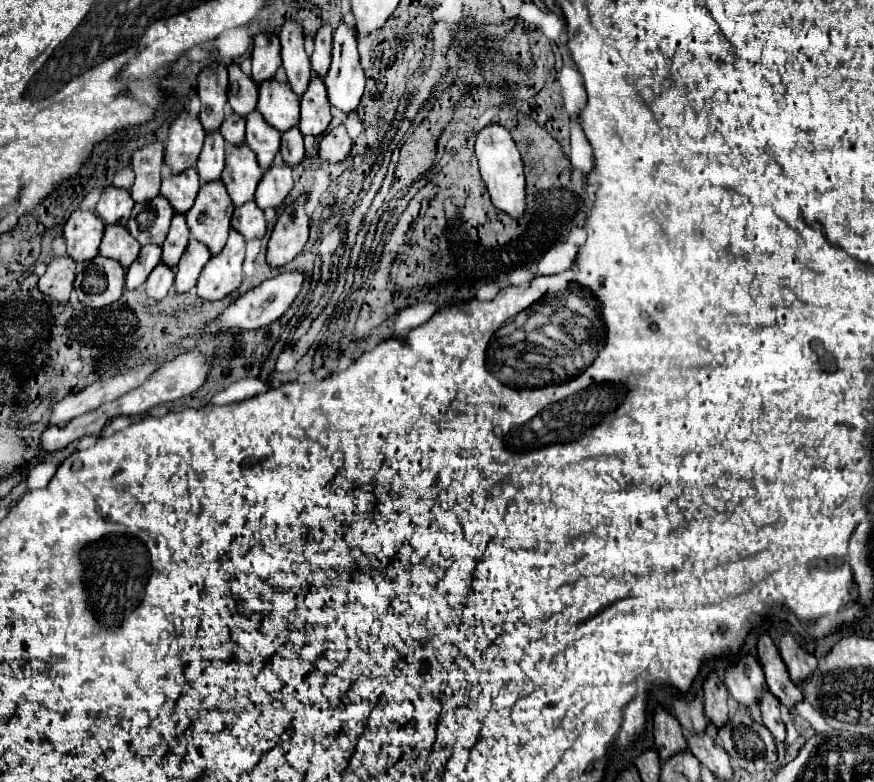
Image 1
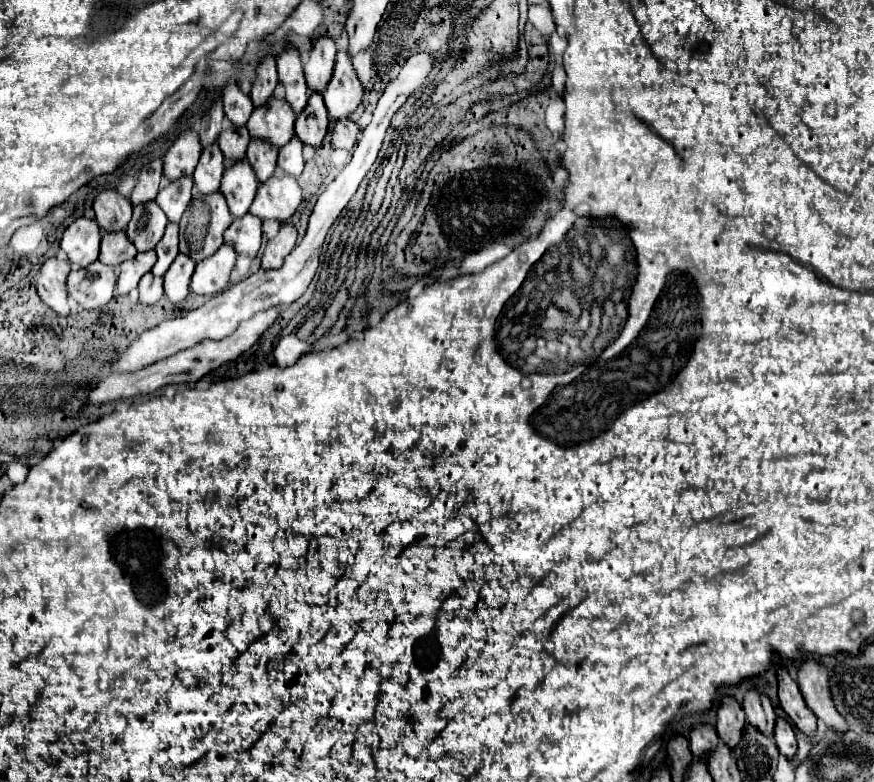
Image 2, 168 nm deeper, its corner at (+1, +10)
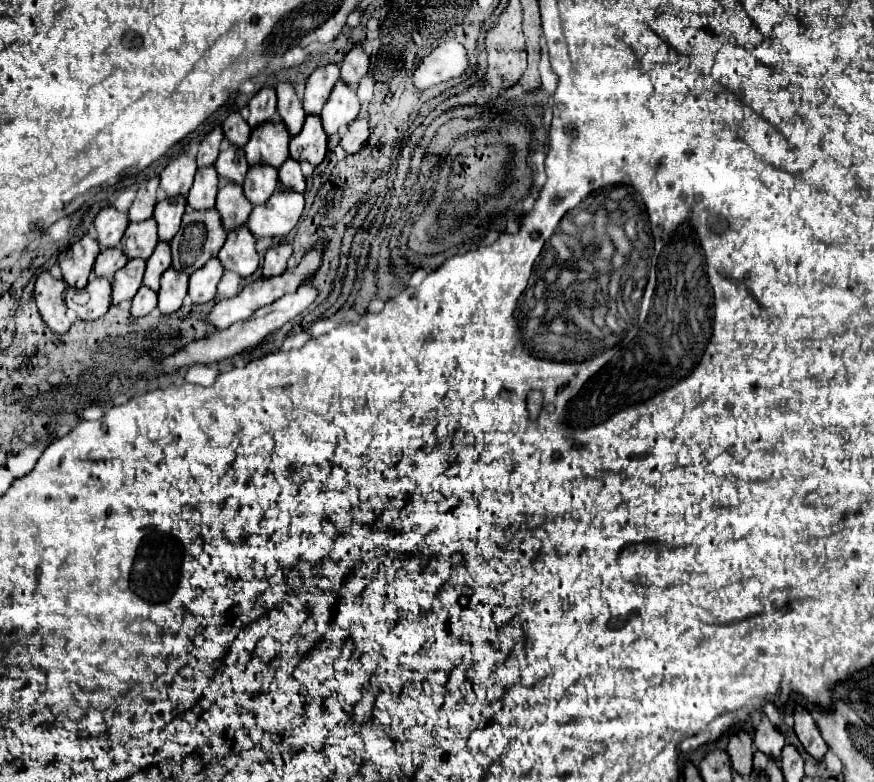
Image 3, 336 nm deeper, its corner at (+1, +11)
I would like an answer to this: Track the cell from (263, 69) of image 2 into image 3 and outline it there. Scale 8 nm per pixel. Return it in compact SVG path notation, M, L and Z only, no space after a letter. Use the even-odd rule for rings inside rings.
M263 88L259 90L251 100L249 100L249 120L247 124L251 128L257 128L263 122L269 122L275 114L275 104L277 104L277 96L273 88Z

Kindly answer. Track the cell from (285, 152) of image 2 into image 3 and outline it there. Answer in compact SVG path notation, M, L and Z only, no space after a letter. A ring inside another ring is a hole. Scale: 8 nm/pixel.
M287 160L283 168L279 168L279 188L281 190L295 190L303 192L305 190L305 178L301 174L301 166L295 164L295 160Z

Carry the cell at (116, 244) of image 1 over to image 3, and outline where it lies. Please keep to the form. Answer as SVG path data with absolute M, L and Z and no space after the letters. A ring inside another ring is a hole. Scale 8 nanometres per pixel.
M109 248L109 250L101 250L101 254L95 260L95 268L93 272L97 276L105 276L105 278L113 278L115 272L119 268L123 268L129 260L123 256L123 252L119 252L119 248Z

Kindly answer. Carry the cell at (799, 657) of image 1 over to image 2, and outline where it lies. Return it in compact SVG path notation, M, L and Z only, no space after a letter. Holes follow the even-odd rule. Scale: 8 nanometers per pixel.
M805 659L797 671L797 683L805 697L807 707L819 719L823 719L825 725L837 731L847 731L843 717L833 707L833 701L829 695L829 677L827 677L827 669L823 667L823 663L815 659Z

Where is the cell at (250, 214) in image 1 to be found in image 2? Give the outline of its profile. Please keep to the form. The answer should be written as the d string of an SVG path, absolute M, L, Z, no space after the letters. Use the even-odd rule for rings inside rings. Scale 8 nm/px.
M247 213L245 217L233 219L229 229L225 231L225 241L233 243L237 253L255 257L261 247L261 219L251 213Z

